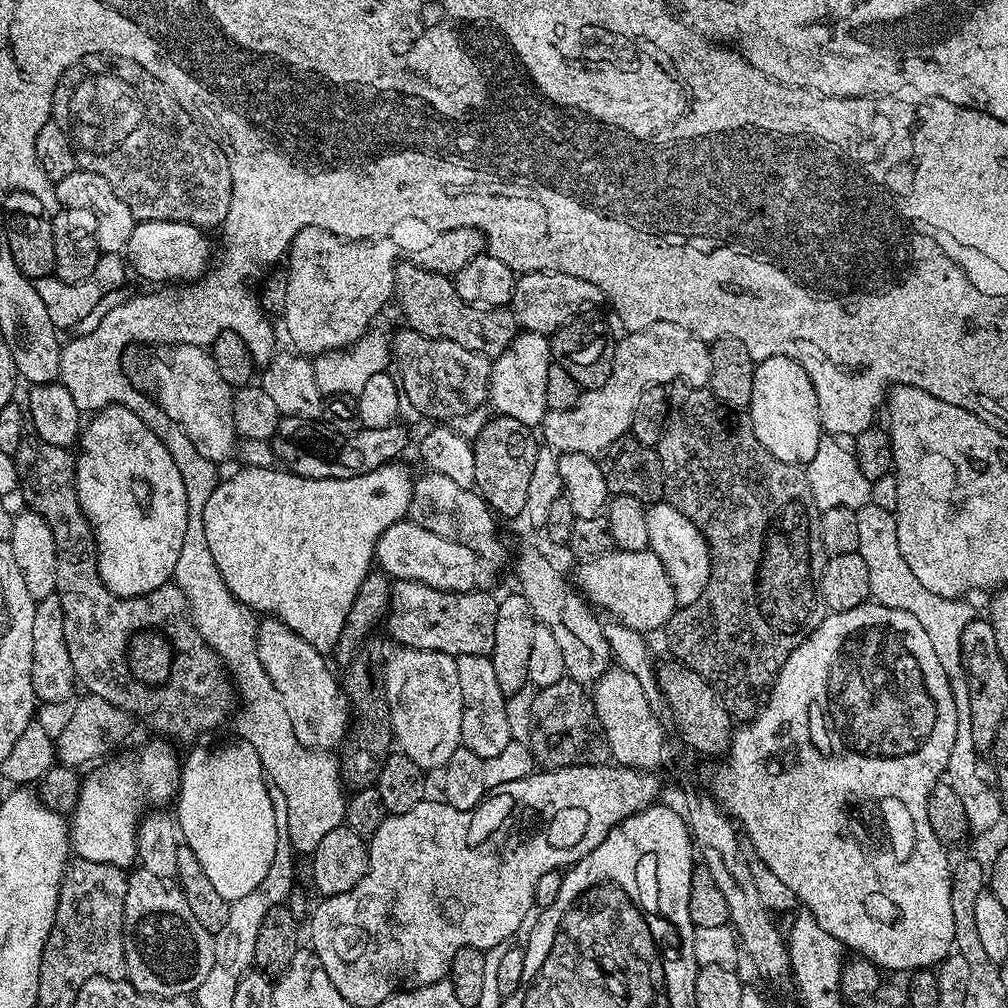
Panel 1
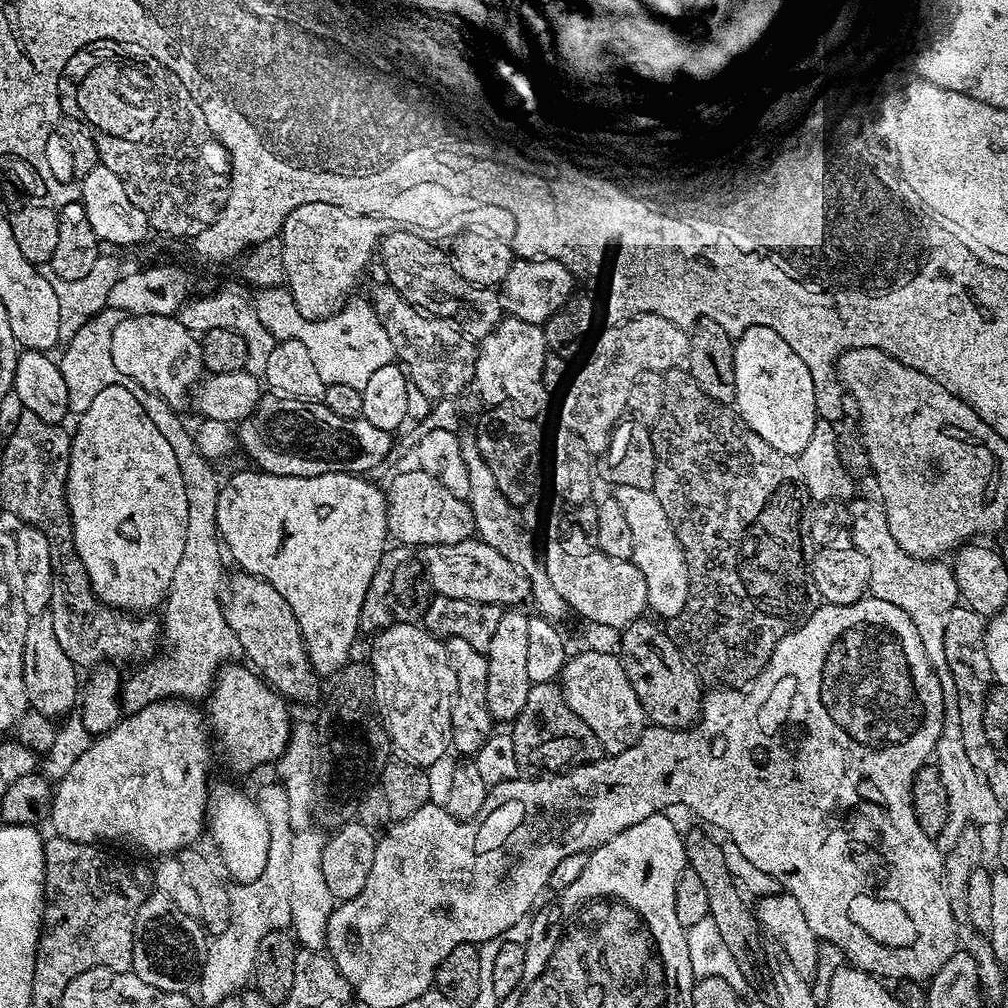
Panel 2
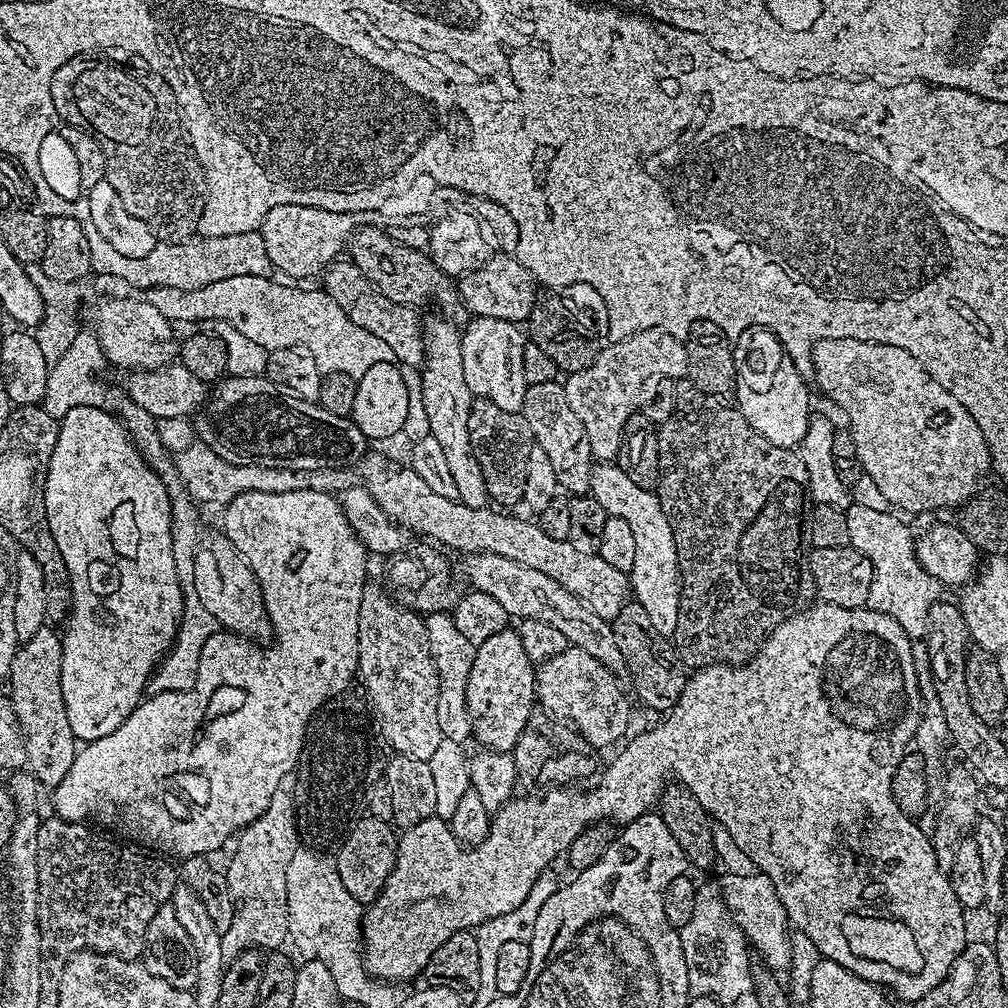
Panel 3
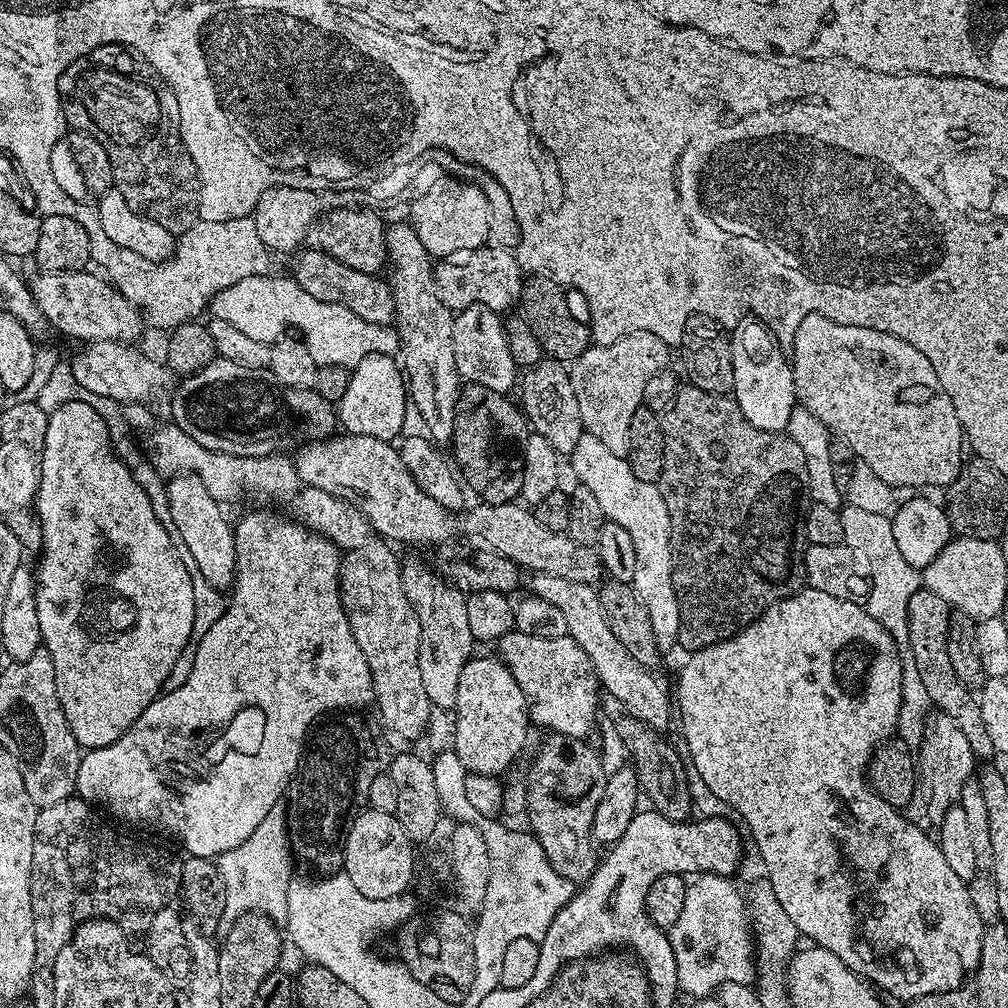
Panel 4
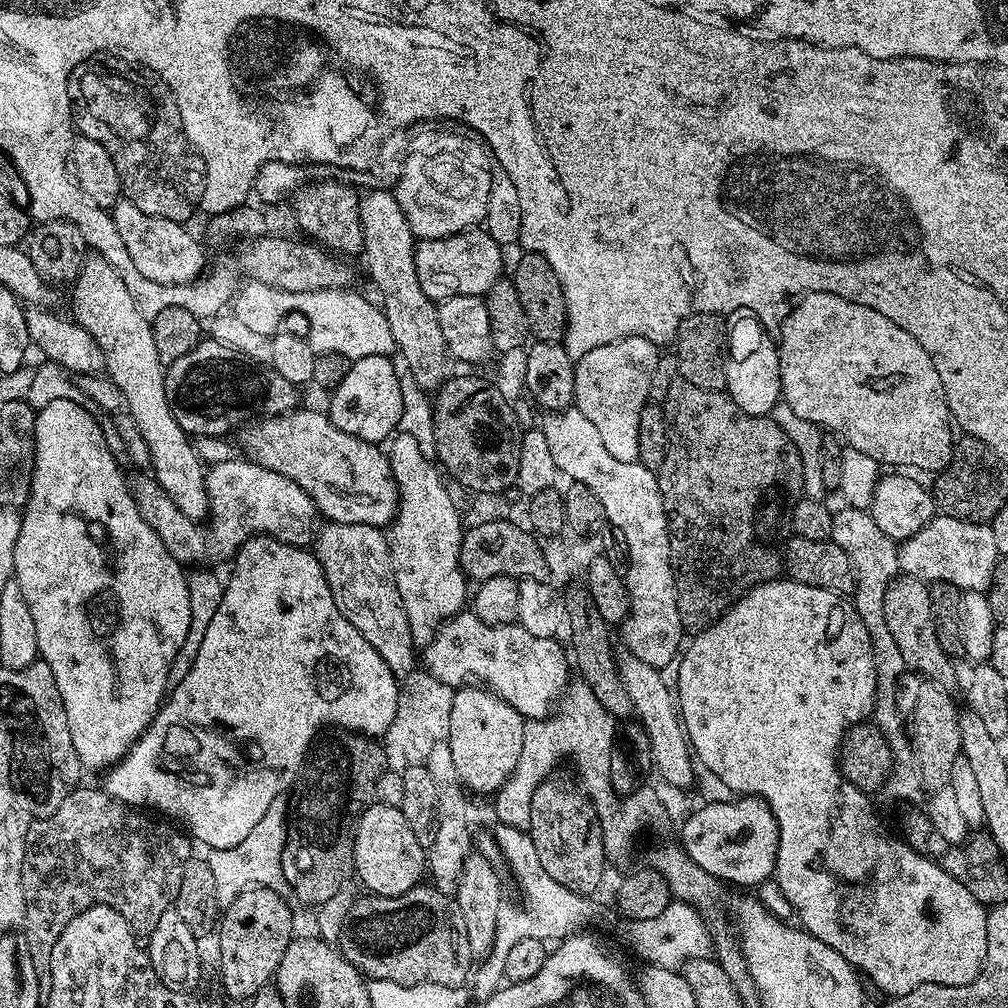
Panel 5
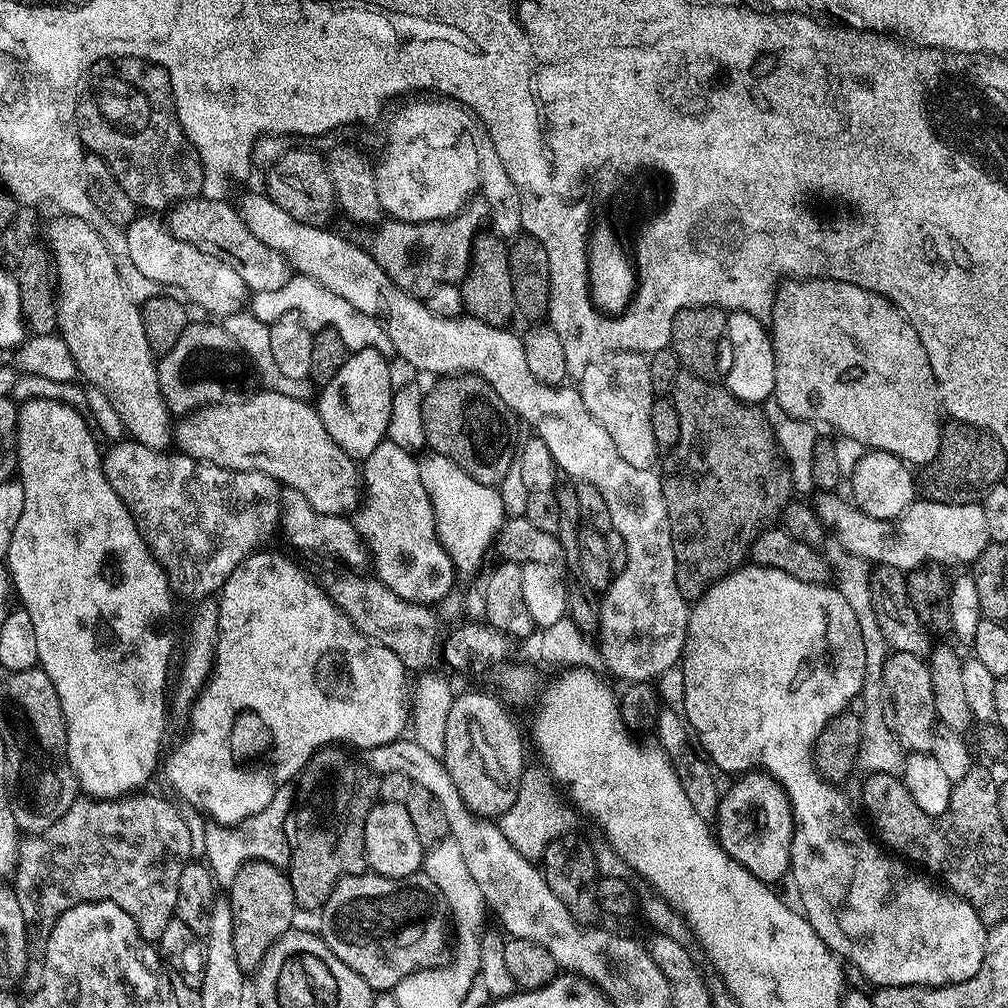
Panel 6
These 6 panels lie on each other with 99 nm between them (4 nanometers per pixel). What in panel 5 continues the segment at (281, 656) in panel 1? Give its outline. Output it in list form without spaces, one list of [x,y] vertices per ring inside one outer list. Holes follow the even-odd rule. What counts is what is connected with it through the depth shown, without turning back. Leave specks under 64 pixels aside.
[[[89,255],[71,288],[71,315],[94,338],[104,358],[103,371],[124,395],[128,415],[134,418],[138,430],[142,430],[155,480],[186,518],[203,521],[210,512],[204,481],[206,468],[197,446],[192,445],[195,443],[178,426],[178,418],[170,410],[164,385],[166,365],[158,358],[150,321],[139,312],[122,278],[104,256]]]

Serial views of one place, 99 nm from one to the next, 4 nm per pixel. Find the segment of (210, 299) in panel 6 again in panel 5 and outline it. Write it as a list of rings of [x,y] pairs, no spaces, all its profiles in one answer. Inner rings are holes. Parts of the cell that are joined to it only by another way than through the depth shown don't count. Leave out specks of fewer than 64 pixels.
[[[121,198],[111,213],[114,226],[118,226],[118,234],[126,245],[126,254],[130,254],[135,269],[142,276],[158,283],[191,284],[205,271],[204,248],[187,232],[184,224],[142,214],[142,210],[126,198]]]

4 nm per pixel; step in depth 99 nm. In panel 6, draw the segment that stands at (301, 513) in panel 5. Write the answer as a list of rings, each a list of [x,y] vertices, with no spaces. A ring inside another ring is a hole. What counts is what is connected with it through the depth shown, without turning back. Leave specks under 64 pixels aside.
[[[125,438],[119,442],[113,443],[112,448],[103,453],[104,473],[110,482],[110,486],[114,486],[114,494],[118,494],[118,498],[122,498],[122,502],[126,506],[126,510],[130,510],[130,514],[134,518],[134,522],[138,526],[138,530],[142,534],[142,538],[146,542],[146,546],[150,546],[150,550],[154,554],[154,558],[164,568],[164,573],[168,579],[168,584],[172,587],[173,593],[177,597],[192,596],[196,598],[208,598],[213,594],[219,593],[224,586],[224,580],[230,578],[230,574],[240,565],[240,563],[249,556],[250,553],[263,549],[264,544],[272,535],[277,535],[278,529],[282,524],[282,488],[276,483],[273,476],[267,476],[261,472],[239,472],[238,470],[230,470],[222,466],[214,466],[213,464],[205,464],[194,459],[193,456],[183,454],[175,454],[170,458],[163,453],[154,452],[142,446],[138,441],[131,438]]]

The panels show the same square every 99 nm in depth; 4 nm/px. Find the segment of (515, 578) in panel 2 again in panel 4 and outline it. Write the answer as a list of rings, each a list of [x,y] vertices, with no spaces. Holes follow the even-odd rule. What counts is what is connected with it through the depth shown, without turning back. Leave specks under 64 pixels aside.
[[[536,574],[531,579],[531,595],[546,598],[546,602],[554,602],[554,606],[562,610],[562,615],[566,617],[568,635],[574,638],[574,642],[578,642],[578,646],[582,646],[582,650],[586,650],[586,658],[590,658],[594,666],[601,689],[614,694],[614,698],[618,698],[618,702],[622,702],[622,706],[626,706],[626,710],[634,714],[634,718],[646,722],[652,728],[663,730],[668,719],[671,716],[673,719],[674,716],[669,689],[667,692],[660,685],[655,671],[641,666],[638,658],[634,658],[634,654],[630,654],[630,650],[626,650],[626,646],[622,646],[622,642],[614,638],[610,626],[606,626],[606,614],[602,614],[599,591],[593,585],[575,584],[572,580],[557,576]]]

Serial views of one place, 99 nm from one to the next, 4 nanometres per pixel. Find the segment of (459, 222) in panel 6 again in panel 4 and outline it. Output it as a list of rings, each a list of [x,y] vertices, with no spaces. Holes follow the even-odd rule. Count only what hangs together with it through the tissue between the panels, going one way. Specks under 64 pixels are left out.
[[[485,246],[441,259],[434,268],[438,298],[442,298],[447,308],[453,310],[475,304],[481,304],[501,314],[515,309],[520,302],[520,291],[524,289],[525,277],[522,275],[521,261],[516,261],[512,256],[515,255],[509,249]]]

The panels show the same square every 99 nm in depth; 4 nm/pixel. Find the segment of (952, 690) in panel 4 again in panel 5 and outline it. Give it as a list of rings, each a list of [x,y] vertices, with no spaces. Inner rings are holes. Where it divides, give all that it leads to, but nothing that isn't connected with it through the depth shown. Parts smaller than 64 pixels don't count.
[[[897,575],[889,584],[884,599],[886,626],[890,626],[890,634],[898,651],[902,653],[905,669],[919,676],[932,680],[940,688],[955,689],[956,668],[953,657],[947,656],[938,646],[938,634],[934,634],[934,614],[930,614],[929,585],[913,576]]]

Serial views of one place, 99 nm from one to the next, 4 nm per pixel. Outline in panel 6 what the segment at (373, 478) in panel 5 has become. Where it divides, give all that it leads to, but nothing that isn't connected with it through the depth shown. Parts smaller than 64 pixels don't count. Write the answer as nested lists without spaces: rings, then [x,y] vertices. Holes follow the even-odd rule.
[[[260,392],[253,400],[236,400],[233,404],[213,402],[207,408],[189,412],[175,425],[174,442],[179,451],[193,456],[205,464],[222,466],[239,472],[261,472],[273,476],[285,489],[293,488],[322,514],[343,516],[352,514],[362,503],[362,472],[353,460],[322,426],[322,418],[308,400],[300,400],[294,394],[284,392]]]

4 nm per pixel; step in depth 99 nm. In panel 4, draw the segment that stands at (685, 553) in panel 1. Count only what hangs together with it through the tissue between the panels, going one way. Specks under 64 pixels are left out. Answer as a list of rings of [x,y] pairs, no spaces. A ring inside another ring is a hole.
[[[587,434],[581,436],[578,446],[571,452],[572,472],[577,476],[579,483],[594,498],[598,498],[598,503],[602,506],[605,520],[618,522],[618,526],[626,526],[630,530],[630,539],[634,542],[634,555],[638,558],[634,565],[634,578],[632,579],[632,589],[636,591],[636,596],[642,606],[646,606],[646,614],[650,614],[650,626],[656,639],[656,645],[662,650],[677,647],[678,626],[680,625],[680,615],[678,614],[678,598],[675,590],[672,589],[672,543],[670,542],[670,514],[666,514],[666,502],[662,502],[662,494],[656,484],[642,482],[642,478],[634,478],[634,470],[630,470],[627,459],[623,456],[610,454],[598,438]]]

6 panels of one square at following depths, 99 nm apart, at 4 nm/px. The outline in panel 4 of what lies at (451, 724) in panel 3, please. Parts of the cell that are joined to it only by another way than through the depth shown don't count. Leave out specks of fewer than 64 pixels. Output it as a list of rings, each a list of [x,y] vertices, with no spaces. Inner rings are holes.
[[[405,559],[400,566],[400,577],[406,590],[406,598],[410,598],[418,614],[418,670],[422,673],[422,686],[426,686],[428,701],[436,710],[455,709],[458,678],[462,674],[462,666],[466,666],[466,662],[474,655],[470,622],[466,619],[468,596],[445,582],[431,563],[423,564],[420,560]]]

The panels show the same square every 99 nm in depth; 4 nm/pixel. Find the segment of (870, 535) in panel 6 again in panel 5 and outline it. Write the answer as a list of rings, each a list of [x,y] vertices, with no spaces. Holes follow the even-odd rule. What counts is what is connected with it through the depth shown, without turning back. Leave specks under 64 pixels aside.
[[[937,514],[908,540],[899,545],[900,572],[925,582],[952,584],[964,592],[984,592],[992,586],[992,572],[998,559],[994,530],[962,518]]]

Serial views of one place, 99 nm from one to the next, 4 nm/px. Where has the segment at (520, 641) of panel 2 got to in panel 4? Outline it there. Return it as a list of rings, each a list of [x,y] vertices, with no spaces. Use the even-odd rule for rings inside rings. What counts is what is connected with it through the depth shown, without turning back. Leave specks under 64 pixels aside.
[[[476,654],[462,666],[454,709],[456,733],[450,744],[467,773],[500,776],[519,758],[528,740],[530,721],[522,686],[514,682],[514,674],[510,674],[504,661],[492,656]]]

